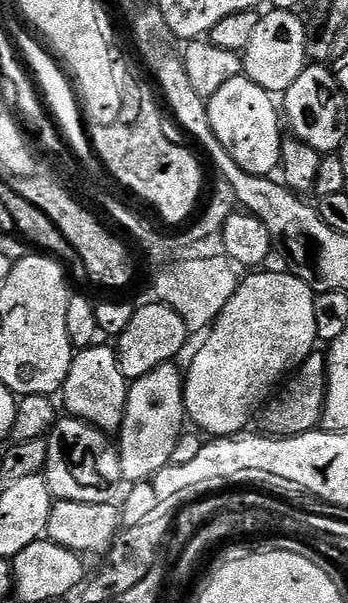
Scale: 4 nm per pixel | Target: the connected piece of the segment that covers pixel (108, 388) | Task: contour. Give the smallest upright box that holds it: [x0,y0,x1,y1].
[61,343,129,433]

